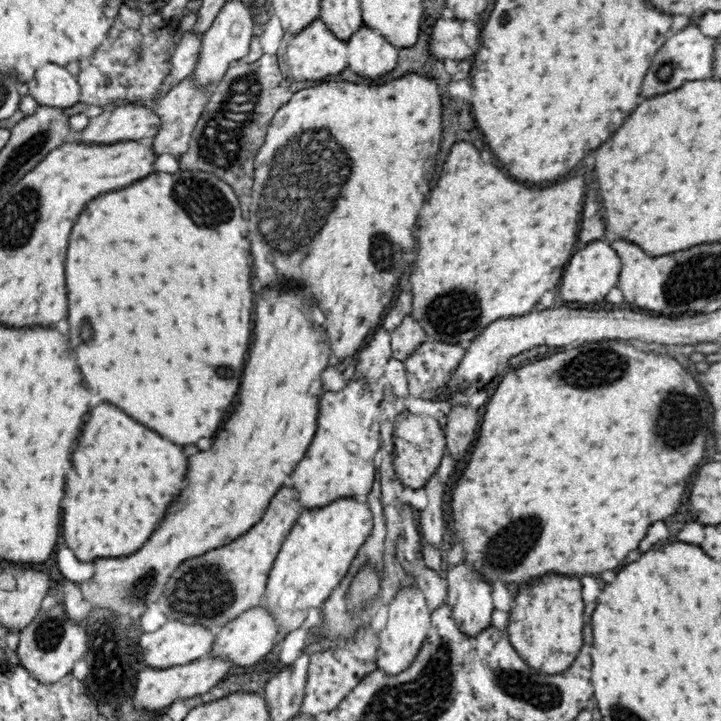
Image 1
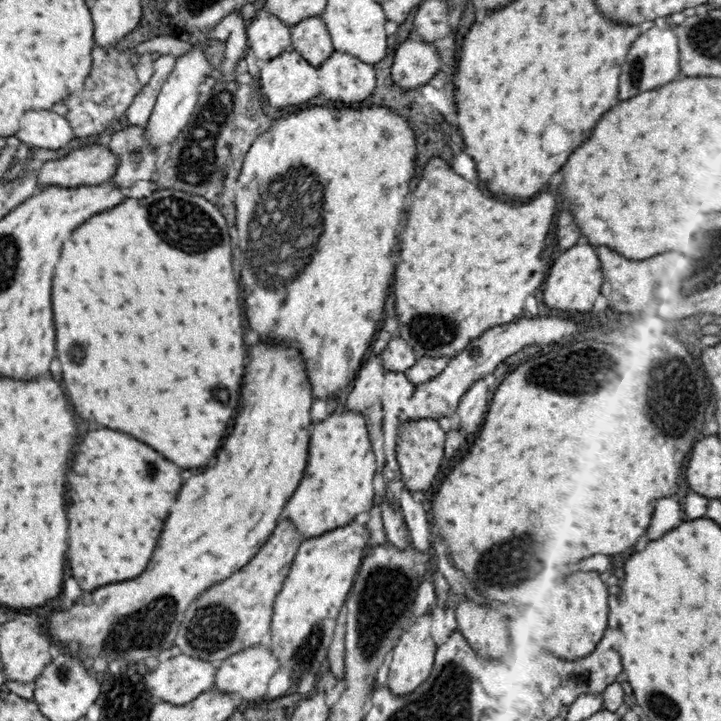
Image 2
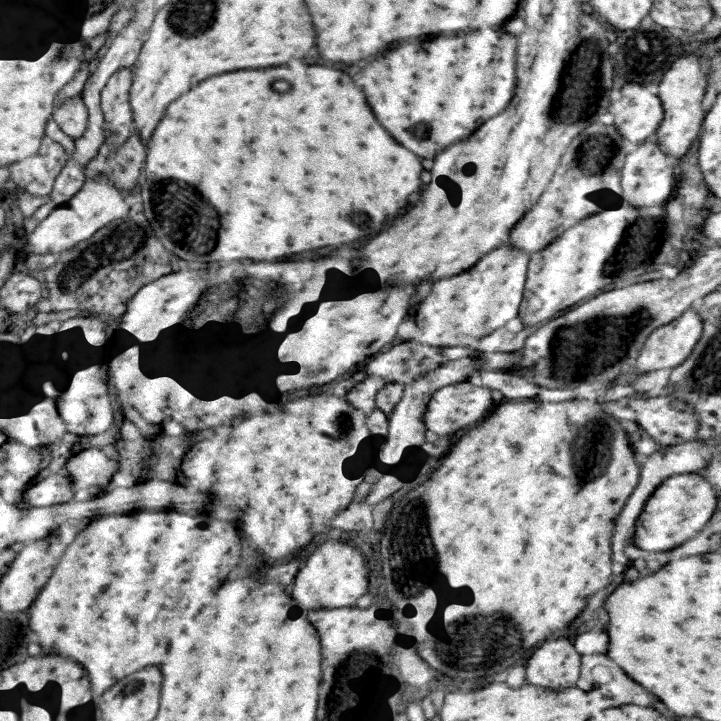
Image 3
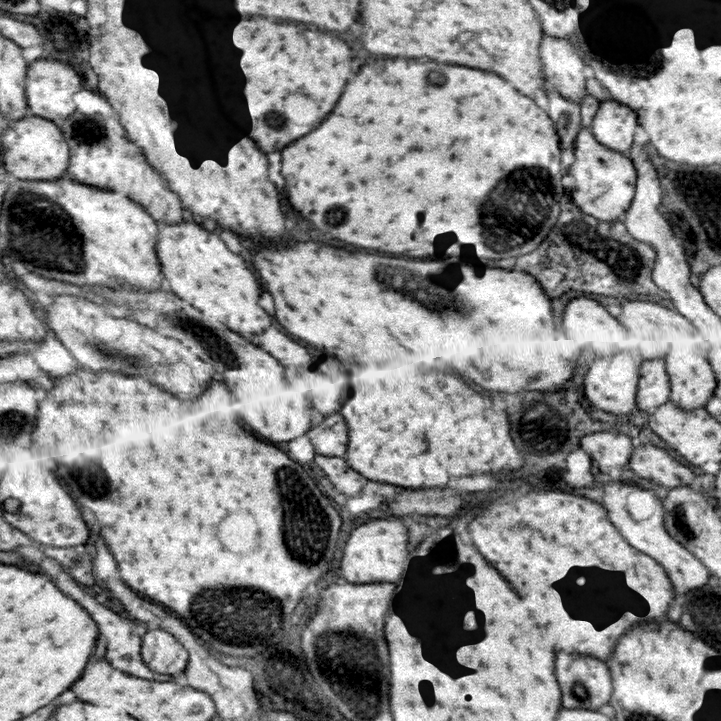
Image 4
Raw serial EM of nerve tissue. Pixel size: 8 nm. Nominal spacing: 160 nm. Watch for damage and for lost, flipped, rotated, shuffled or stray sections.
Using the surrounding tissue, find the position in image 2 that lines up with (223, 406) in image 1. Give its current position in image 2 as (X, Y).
(223, 424)

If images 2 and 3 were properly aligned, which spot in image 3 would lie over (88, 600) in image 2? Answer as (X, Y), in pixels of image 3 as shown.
(529, 49)

